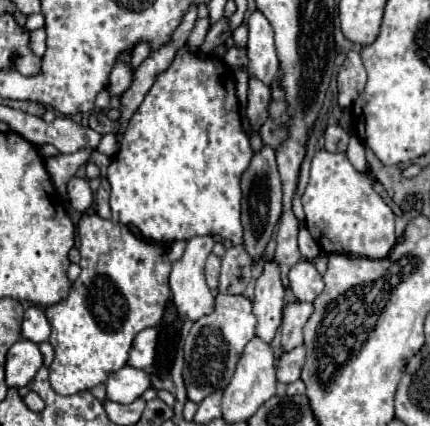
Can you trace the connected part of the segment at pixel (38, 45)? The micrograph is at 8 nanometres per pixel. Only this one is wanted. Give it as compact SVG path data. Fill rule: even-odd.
M39 28L39 30L33 30L31 32L31 36L29 36L29 48L31 48L31 52L35 54L35 56L43 56L43 52L45 52L46 46L46 32L43 28Z

